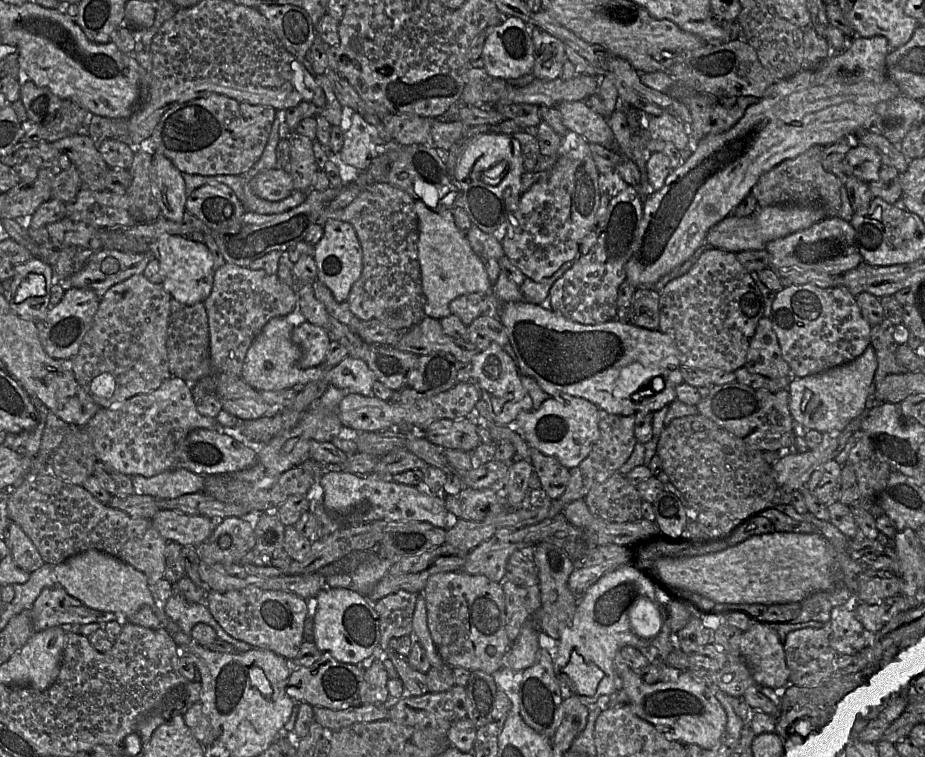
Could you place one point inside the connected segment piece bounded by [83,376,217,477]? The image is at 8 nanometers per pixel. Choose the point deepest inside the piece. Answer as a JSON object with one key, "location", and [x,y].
{"location":[141,436]}

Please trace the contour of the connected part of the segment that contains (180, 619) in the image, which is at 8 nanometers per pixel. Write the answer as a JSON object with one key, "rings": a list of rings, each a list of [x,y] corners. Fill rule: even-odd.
{"rings":[[[174,584],[172,596],[162,605],[162,607],[165,614],[175,622],[186,635],[190,634],[192,628],[196,624],[203,623],[211,626],[215,630],[218,639],[235,646],[239,652],[245,652],[254,648],[246,642],[230,636],[217,623],[204,602],[192,603],[187,601],[177,591]]]}

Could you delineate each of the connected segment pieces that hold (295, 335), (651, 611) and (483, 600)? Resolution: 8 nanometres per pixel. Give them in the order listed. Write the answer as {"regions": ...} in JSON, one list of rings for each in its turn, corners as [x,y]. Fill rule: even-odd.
{"regions":[[[[305,320],[293,329],[291,338],[300,348],[299,366],[302,369],[324,365],[331,342],[331,336],[324,328]]],[[[638,598],[630,609],[632,630],[644,639],[656,637],[665,622],[665,607],[647,598]]],[[[462,570],[432,575],[422,594],[426,601],[427,625],[443,662],[452,667],[483,671],[495,674],[504,667],[504,657],[511,646],[506,633],[505,598],[500,583],[493,582],[483,575],[470,575]]]]}

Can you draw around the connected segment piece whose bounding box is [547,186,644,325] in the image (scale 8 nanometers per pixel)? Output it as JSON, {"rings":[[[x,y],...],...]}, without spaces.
{"rings":[[[628,186],[627,189],[621,191],[618,195],[611,198],[607,213],[604,215],[602,220],[598,223],[594,230],[598,228],[598,236],[596,244],[589,250],[586,254],[580,255],[576,262],[570,267],[559,279],[557,279],[550,288],[549,296],[547,299],[547,305],[550,309],[560,313],[561,315],[579,322],[581,324],[595,325],[603,322],[607,322],[617,318],[617,298],[618,298],[618,288],[626,280],[626,263],[631,258],[635,251],[635,243],[637,238],[637,233],[640,225],[640,221],[643,216],[643,206],[644,198],[638,192],[637,187]]]}

